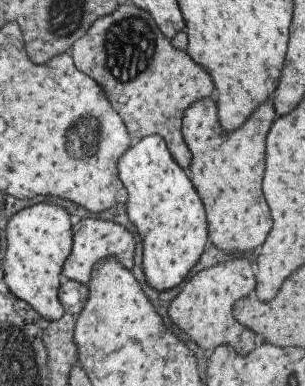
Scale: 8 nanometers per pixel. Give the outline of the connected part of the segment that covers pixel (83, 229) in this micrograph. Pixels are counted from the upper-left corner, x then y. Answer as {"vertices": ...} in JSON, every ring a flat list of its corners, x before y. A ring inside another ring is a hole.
{"vertices":[[80,219,75,225,72,225,71,237,71,253,65,259,61,270,61,273,71,281,86,285,93,265,105,257,114,257,125,269,130,270,133,267,135,239,129,230,117,223,101,219]]}

